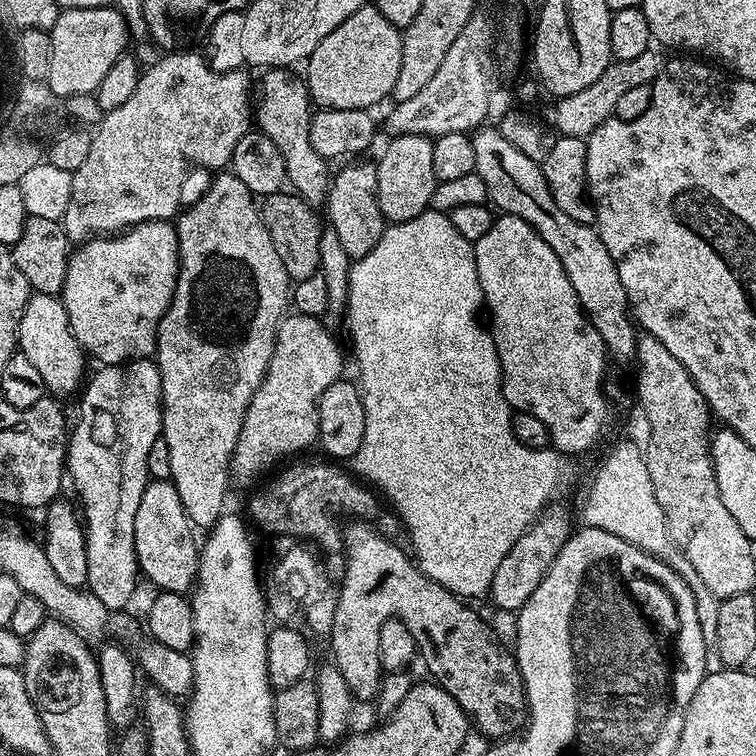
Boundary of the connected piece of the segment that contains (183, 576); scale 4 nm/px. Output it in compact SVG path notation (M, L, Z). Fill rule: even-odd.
M149 479L142 490L142 502L138 502L138 514L134 514L134 550L143 579L148 579L153 589L184 594L197 583L200 548L195 534L194 525L171 480Z

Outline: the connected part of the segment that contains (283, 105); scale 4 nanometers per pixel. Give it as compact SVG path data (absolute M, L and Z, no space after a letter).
M269 69L263 74L259 104L257 102L254 108L257 129L264 132L282 154L291 189L312 207L321 207L327 201L330 171L327 160L314 150L310 141L313 109L307 85L287 69Z

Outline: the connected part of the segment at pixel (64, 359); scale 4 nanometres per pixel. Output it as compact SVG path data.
M41 292L29 295L18 326L18 348L42 373L45 389L53 397L65 398L64 396L70 395L76 387L77 391L85 383L86 353L81 348L78 338L74 338L70 330L70 318L66 314L64 301L60 296L47 296Z

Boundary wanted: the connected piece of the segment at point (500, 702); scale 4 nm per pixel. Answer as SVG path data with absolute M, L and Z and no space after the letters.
M352 524L344 532L344 548L348 551L348 565L344 568L344 581L339 581L337 610L334 611L333 630L330 635L332 656L336 668L346 678L353 697L357 701L375 701L379 694L382 679L378 634L387 620L400 620L414 634L414 642L419 659L428 663L428 672L433 681L439 684L462 706L469 721L480 732L493 741L499 742L511 738L521 731L526 724L528 699L524 693L522 674L516 665L515 655L503 648L493 625L484 621L472 608L467 608L461 597L455 596L438 582L428 579L426 573L410 559L409 553L399 548L392 540L387 540L380 532L375 532L373 525Z

